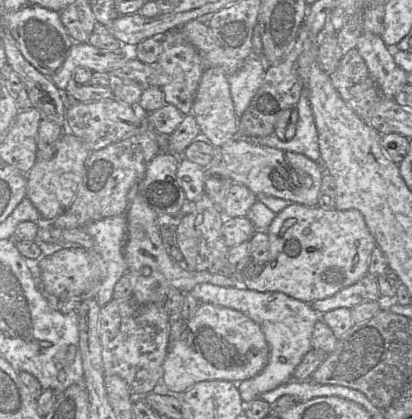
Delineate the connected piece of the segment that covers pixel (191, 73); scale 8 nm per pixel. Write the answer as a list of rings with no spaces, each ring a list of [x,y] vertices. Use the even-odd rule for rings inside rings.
[[[179,29],[168,31],[158,38],[161,40],[162,52],[158,61],[149,65],[158,65],[169,77],[169,83],[161,88],[166,104],[174,105],[182,114],[187,115],[191,113],[206,64]]]

